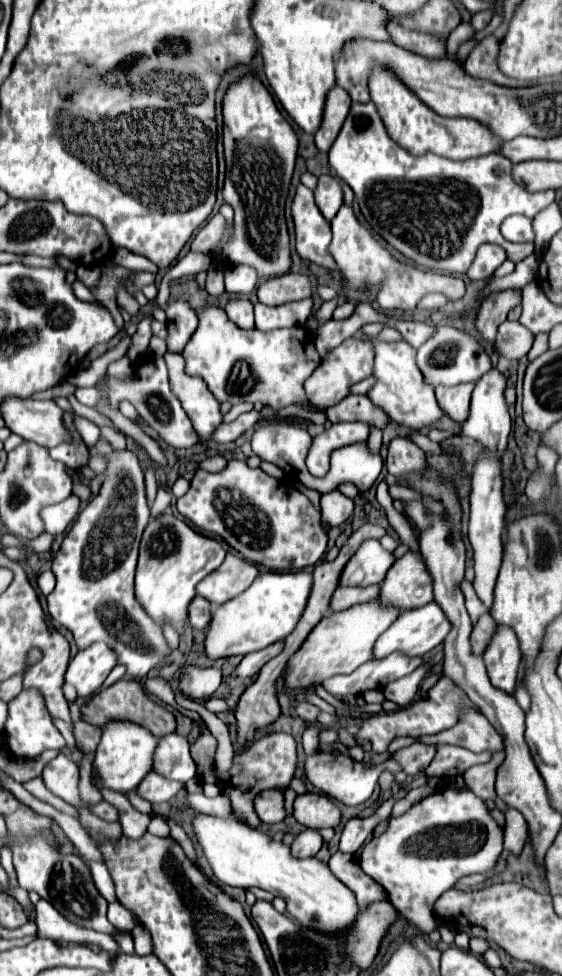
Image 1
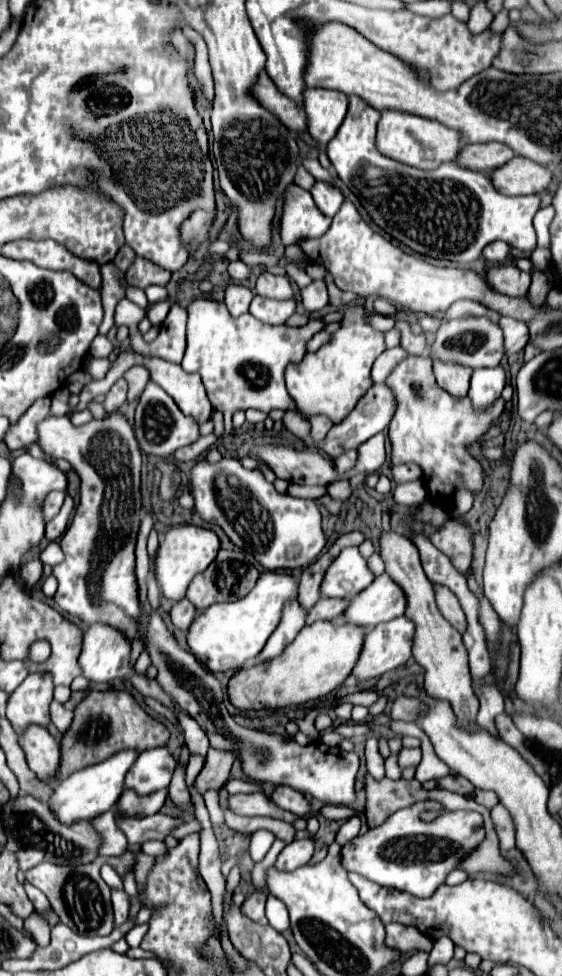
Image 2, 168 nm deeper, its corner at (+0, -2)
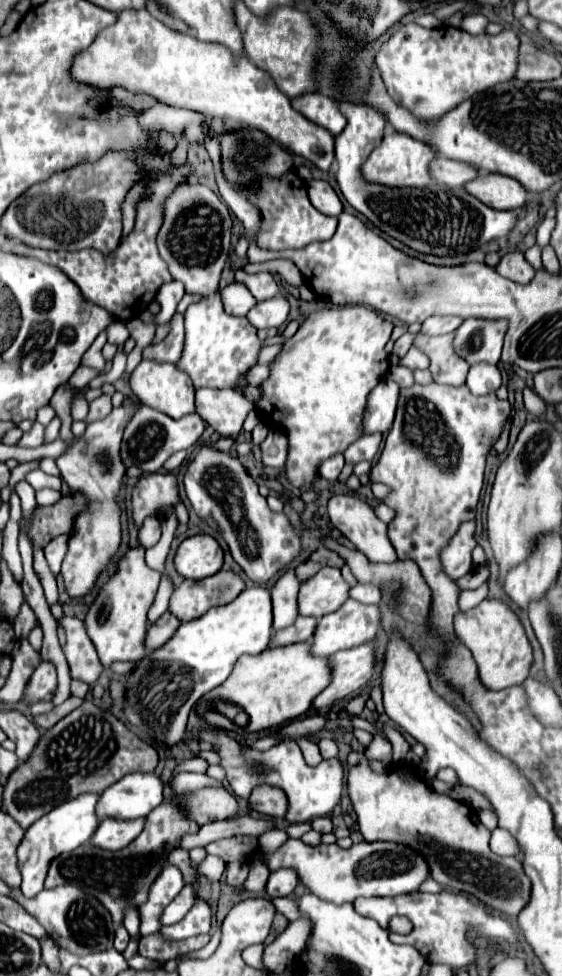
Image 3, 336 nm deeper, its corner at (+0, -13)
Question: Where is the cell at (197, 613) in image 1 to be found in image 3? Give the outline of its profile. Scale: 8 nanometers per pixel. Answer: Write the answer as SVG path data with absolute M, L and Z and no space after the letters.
M162 614L146 632L146 650L156 650L164 642L168 642L168 638L172 638L172 634L176 632L176 626L180 626L178 618L172 618L172 614Z

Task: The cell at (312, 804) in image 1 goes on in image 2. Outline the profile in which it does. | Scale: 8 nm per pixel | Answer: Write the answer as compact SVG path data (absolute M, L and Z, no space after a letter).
M278 787L272 793L272 799L274 799L274 803L278 807L282 807L282 809L286 809L286 811L302 817L302 819L306 819L308 815L314 813L312 811L312 803L300 791L296 791L292 787Z

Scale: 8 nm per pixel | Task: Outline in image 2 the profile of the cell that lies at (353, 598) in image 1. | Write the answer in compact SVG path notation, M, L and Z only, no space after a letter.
M324 597L320 599L320 603L316 603L316 607L312 607L312 611L308 613L306 617L306 623L314 623L318 619L326 619L326 621L332 621L332 619L340 619L348 607L350 599L330 599L330 597Z

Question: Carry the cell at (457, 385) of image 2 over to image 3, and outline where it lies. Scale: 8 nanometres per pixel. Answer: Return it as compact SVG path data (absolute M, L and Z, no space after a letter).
M454 332L442 334L442 336L428 336L426 338L426 350L422 350L430 358L430 372L434 374L434 380L440 384L452 384L460 386L466 382L468 374L468 362L460 358L454 352L452 340Z

